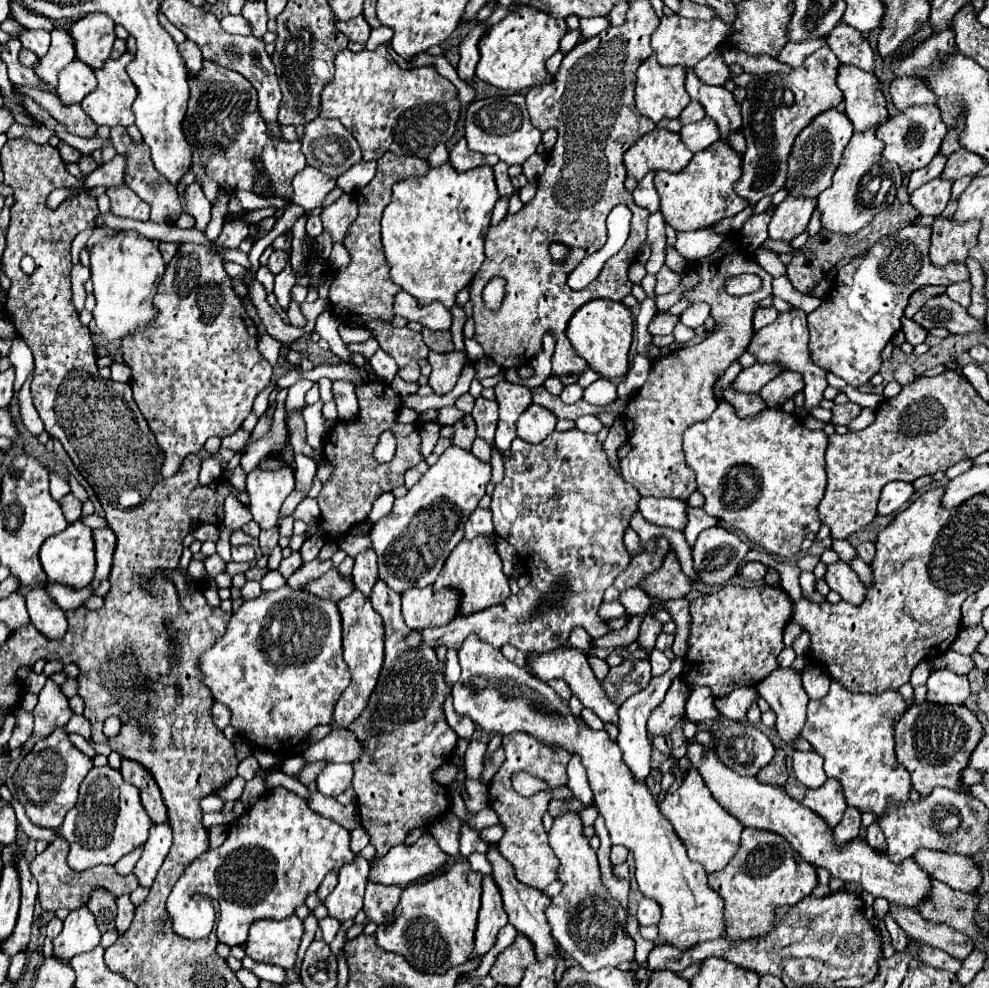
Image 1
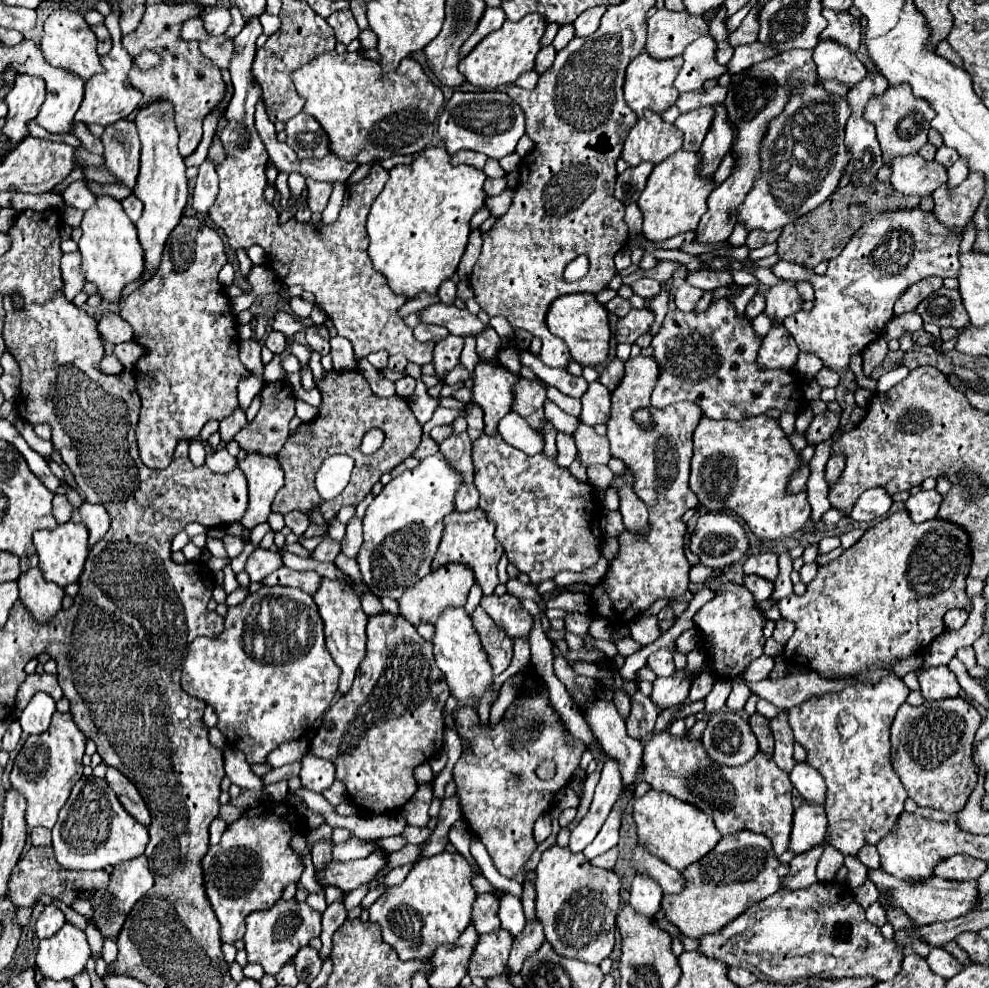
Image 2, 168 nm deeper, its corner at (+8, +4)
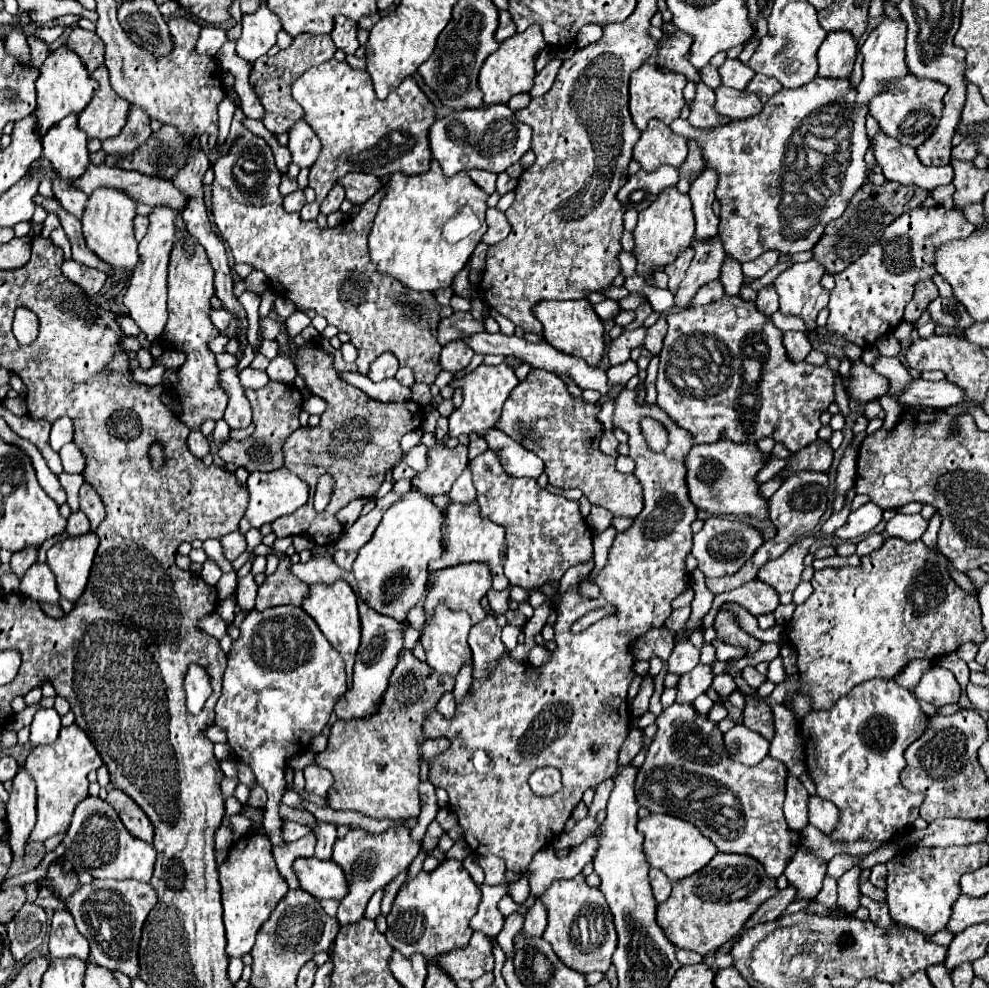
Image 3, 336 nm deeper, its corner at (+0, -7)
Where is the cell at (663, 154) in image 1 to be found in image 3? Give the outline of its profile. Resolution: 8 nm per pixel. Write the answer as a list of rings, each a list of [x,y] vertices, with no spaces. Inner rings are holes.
[[[650,120],[648,128],[642,132],[634,146],[634,160],[648,172],[668,164],[678,168],[688,156],[688,140],[674,134],[670,126],[660,120]]]

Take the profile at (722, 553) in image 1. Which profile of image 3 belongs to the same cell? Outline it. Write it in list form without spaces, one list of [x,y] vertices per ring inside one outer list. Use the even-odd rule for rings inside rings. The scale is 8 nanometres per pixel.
[[[714,516],[704,520],[704,526],[700,532],[694,534],[692,538],[692,556],[698,562],[698,568],[702,570],[704,576],[708,578],[720,578],[720,576],[730,576],[736,574],[742,564],[762,546],[762,534],[758,528],[754,528],[748,522],[726,518],[726,516]]]

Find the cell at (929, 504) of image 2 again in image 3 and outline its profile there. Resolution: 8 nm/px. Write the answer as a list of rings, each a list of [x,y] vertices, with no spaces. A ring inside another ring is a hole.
[[[896,514],[892,520],[886,522],[886,532],[892,538],[902,538],[906,542],[914,542],[924,534],[926,526],[928,526],[928,522],[920,514],[912,514],[912,516]]]

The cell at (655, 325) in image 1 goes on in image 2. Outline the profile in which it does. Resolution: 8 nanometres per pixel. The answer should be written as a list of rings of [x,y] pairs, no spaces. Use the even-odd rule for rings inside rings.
[[[632,309],[616,325],[616,343],[634,343],[642,333],[650,331],[654,323],[654,311],[650,309]]]

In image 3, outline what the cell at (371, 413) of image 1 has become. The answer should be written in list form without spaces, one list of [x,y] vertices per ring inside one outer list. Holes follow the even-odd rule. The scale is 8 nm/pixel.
[[[308,342],[306,346],[300,346],[296,354],[290,352],[288,344],[282,344],[278,352],[292,358],[298,374],[304,378],[310,392],[314,396],[324,398],[328,408],[324,410],[318,426],[314,428],[300,426],[286,438],[284,466],[296,476],[302,476],[302,480],[310,484],[310,498],[294,514],[274,520],[272,530],[278,538],[306,534],[318,546],[326,546],[336,542],[338,536],[342,534],[342,524],[336,520],[336,512],[354,498],[362,498],[366,494],[378,492],[380,484],[384,482],[384,474],[402,460],[400,438],[406,432],[420,428],[424,410],[414,400],[378,402],[368,398],[362,390],[354,388],[352,384],[340,378],[340,374],[334,370],[334,356],[324,348],[320,348],[318,342]],[[322,474],[332,474],[338,486],[332,494],[330,504],[320,514],[314,510],[312,496],[316,490],[316,482]]]

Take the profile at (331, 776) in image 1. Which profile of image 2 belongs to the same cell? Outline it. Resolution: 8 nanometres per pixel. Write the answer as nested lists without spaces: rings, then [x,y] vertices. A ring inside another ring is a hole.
[[[306,755],[302,759],[300,779],[302,779],[302,787],[316,791],[316,793],[322,793],[324,789],[328,789],[334,783],[336,767],[328,759],[322,759],[316,755]]]

